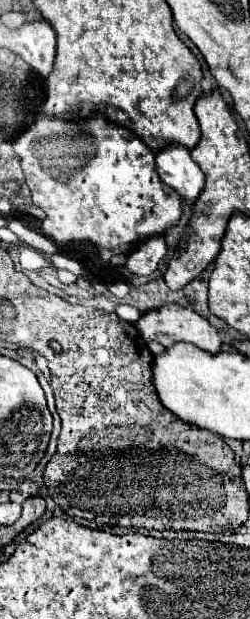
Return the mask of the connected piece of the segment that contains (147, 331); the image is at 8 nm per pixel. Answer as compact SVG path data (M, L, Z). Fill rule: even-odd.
M167 305L161 309L147 311L139 321L137 329L145 341L159 341L165 347L185 341L195 347L215 355L221 351L221 337L207 319L195 311L187 311L177 305Z

